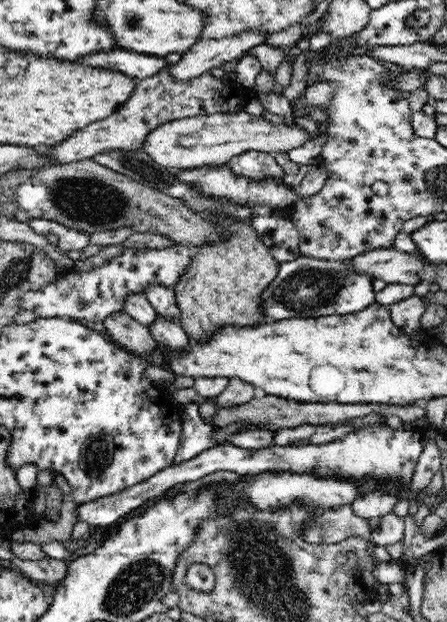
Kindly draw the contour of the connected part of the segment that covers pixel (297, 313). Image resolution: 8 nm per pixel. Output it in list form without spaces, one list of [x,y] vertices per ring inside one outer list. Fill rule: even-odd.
[[[301,255],[295,261],[280,264],[276,279],[264,289],[260,299],[266,316],[264,321],[318,318],[362,311],[376,303],[376,292],[372,286],[374,280],[374,276],[357,272],[347,263]]]

